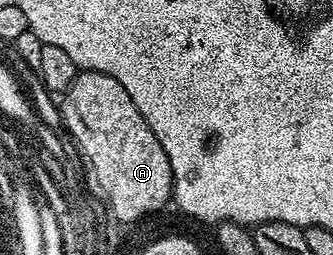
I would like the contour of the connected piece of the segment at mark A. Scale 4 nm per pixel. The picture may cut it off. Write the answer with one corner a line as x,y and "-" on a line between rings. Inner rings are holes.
79,70
61,99
62,119
70,130
69,138
81,139
80,146
90,154
99,182
106,187
118,215
130,219
151,208
161,212
172,199
172,169
160,141
156,141
152,129
148,129
148,121
144,121
140,109
132,105
128,89
124,89
116,77

